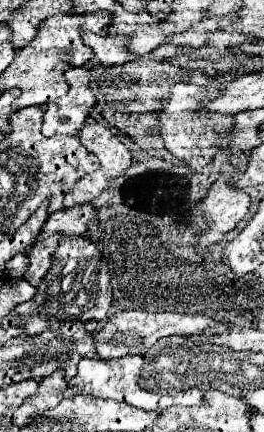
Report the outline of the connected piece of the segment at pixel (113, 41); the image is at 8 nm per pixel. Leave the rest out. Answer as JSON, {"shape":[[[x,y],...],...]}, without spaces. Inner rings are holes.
{"shape":[[[83,31],[83,41],[87,43],[87,47],[93,49],[95,57],[103,65],[121,65],[121,63],[127,63],[127,61],[133,61],[135,59],[135,55],[125,49],[127,37],[121,37],[121,35],[99,37],[95,33]]]}

